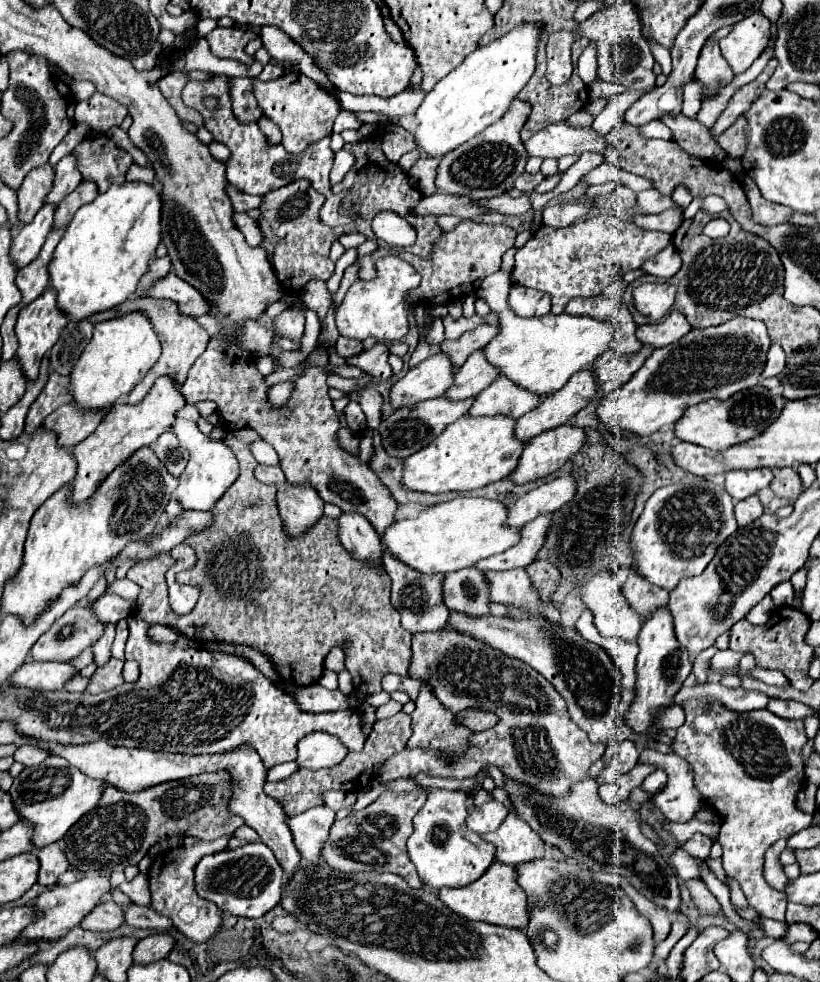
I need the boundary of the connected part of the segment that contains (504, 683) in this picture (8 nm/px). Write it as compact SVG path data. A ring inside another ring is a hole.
M453 630L415 634L409 674L429 682L437 698L453 710L455 718L457 712L467 706L481 706L497 712L499 724L493 730L473 734L469 752L453 766L449 766L445 758L421 748L403 750L377 770L375 776L379 776L381 782L421 772L465 780L475 776L485 764L493 764L509 780L519 780L547 796L565 796L573 784L589 778L591 764L603 758L607 750L603 744L591 744L587 734L573 724L565 700L555 692L551 682L521 660L509 658L471 636Z

